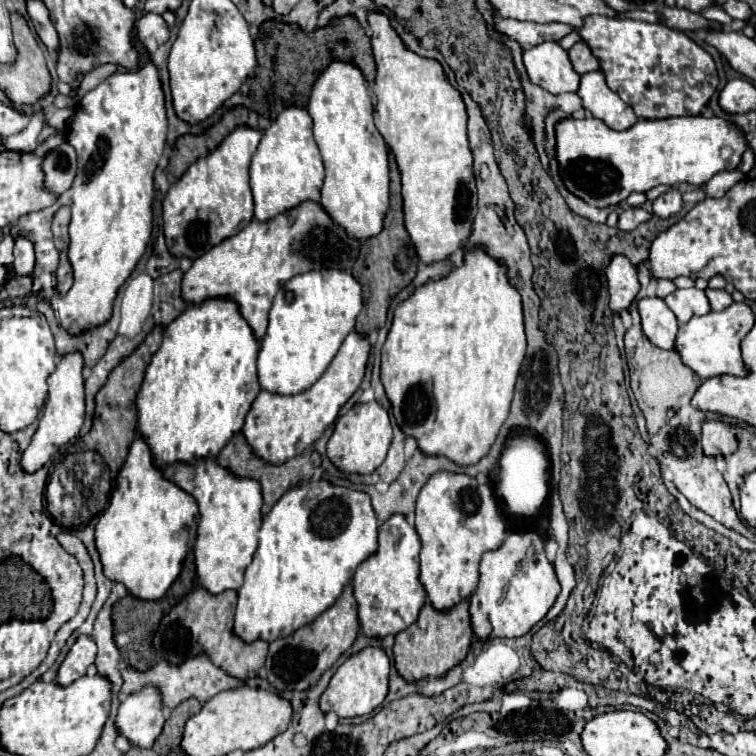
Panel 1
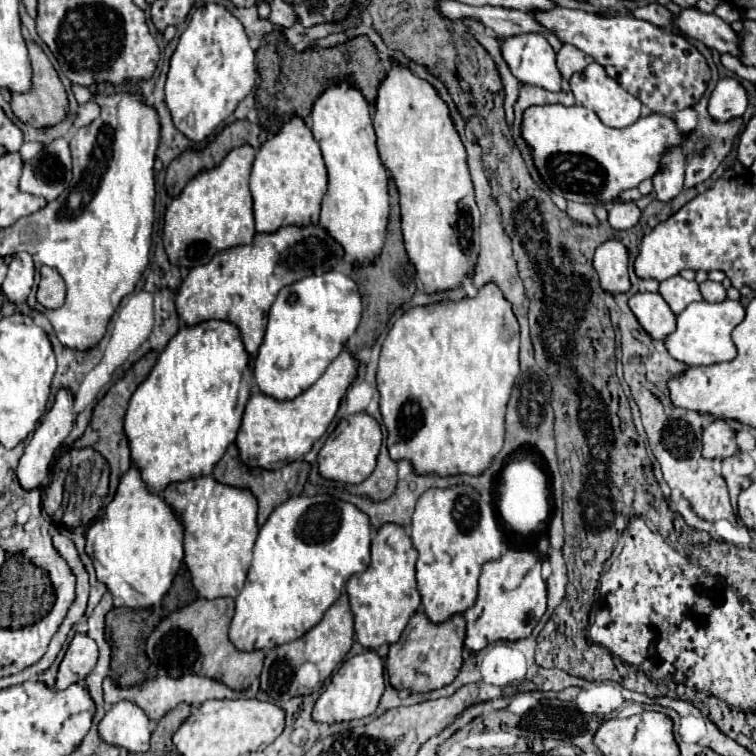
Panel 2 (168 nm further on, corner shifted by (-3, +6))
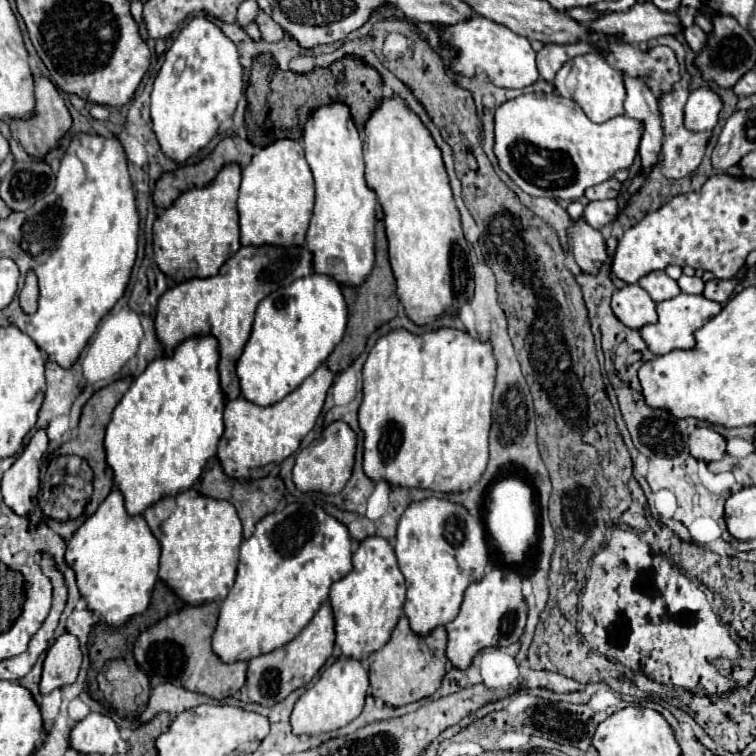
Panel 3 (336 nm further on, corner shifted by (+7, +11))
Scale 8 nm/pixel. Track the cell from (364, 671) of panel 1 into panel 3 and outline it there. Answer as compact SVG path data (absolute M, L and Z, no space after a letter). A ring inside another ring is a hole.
M337 659L331 667L327 667L319 681L307 689L291 711L291 727L295 735L321 735L331 733L339 727L345 727L355 717L359 717L365 697L369 693L369 675L363 665L355 659Z

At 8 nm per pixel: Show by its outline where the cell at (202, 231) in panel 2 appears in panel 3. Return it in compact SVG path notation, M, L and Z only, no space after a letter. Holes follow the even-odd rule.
M225 165L223 171L203 189L191 189L165 209L153 225L153 249L155 249L155 263L157 267L171 277L175 283L189 281L193 277L213 277L217 269L237 253L239 245L239 215L237 215L237 193L241 183L241 169L239 165Z

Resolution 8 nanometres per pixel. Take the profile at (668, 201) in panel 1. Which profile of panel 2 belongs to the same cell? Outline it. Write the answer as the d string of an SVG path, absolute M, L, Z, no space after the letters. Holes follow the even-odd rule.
M681 148L669 150L661 160L663 170L653 178L653 186L657 192L657 200L669 202L683 190L683 174L685 174L685 154Z

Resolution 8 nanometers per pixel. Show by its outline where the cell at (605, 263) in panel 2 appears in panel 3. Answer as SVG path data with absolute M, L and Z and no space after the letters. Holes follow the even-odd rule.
M581 219L581 221L573 221L573 225L569 225L567 241L569 241L571 253L577 261L577 265L581 267L581 271L595 275L599 271L601 263L607 259L605 241L603 241L601 233L593 227L589 227Z

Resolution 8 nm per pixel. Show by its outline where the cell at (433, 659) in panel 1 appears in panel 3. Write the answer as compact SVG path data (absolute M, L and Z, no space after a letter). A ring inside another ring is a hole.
M403 615L391 635L391 641L379 651L369 655L371 695L391 707L401 707L431 697L439 689L441 679L447 671L445 643L447 643L445 627L437 627L427 637L421 639L409 629L409 621Z

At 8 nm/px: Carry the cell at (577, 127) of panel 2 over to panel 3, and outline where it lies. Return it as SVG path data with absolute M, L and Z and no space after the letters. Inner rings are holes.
M525 93L495 109L495 157L499 169L527 195L581 199L587 187L599 185L635 161L641 123L617 115L601 125L591 123L583 109L557 93Z

